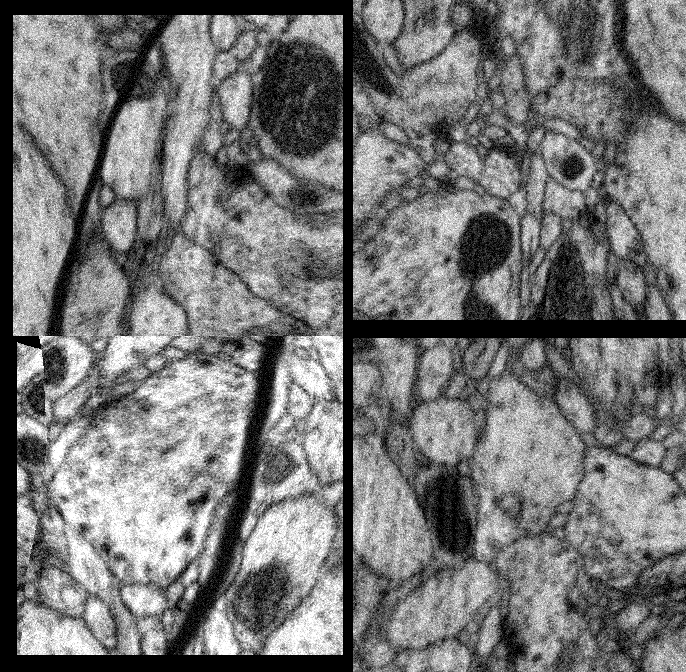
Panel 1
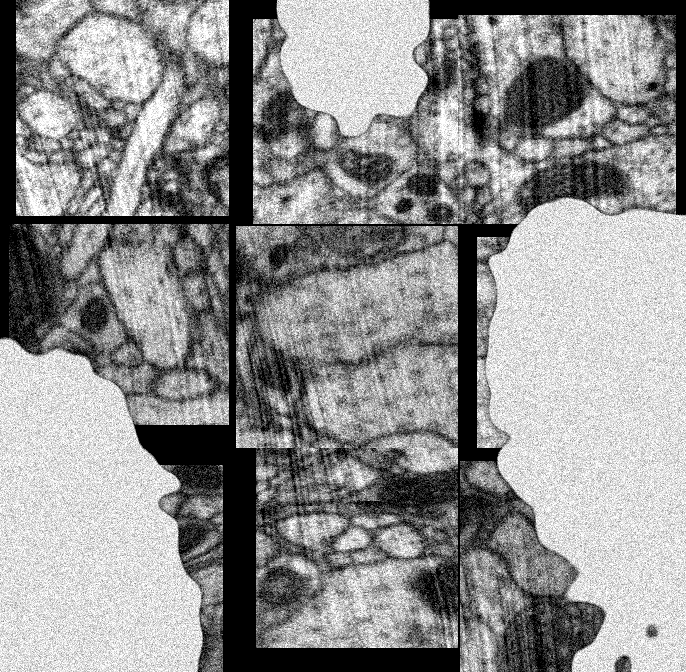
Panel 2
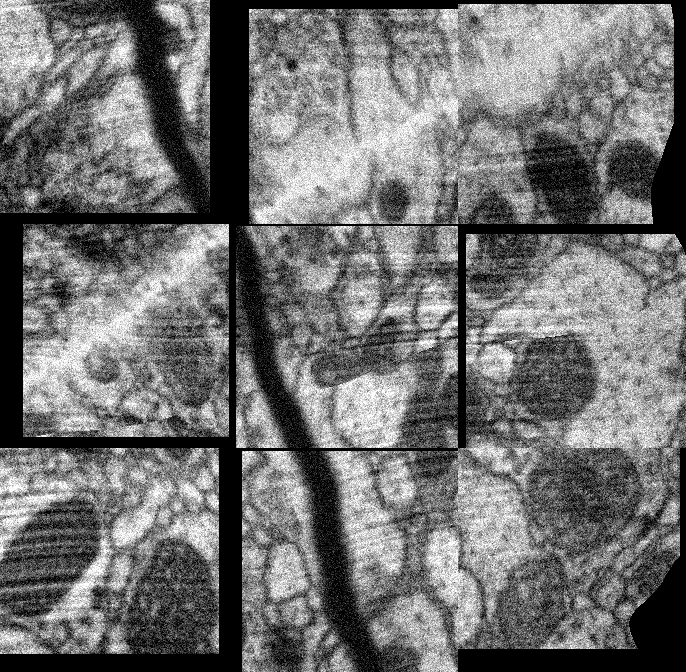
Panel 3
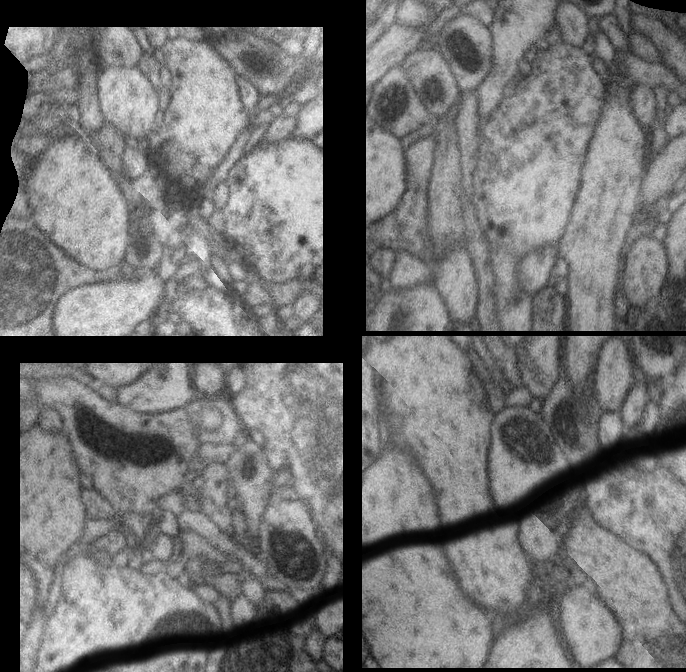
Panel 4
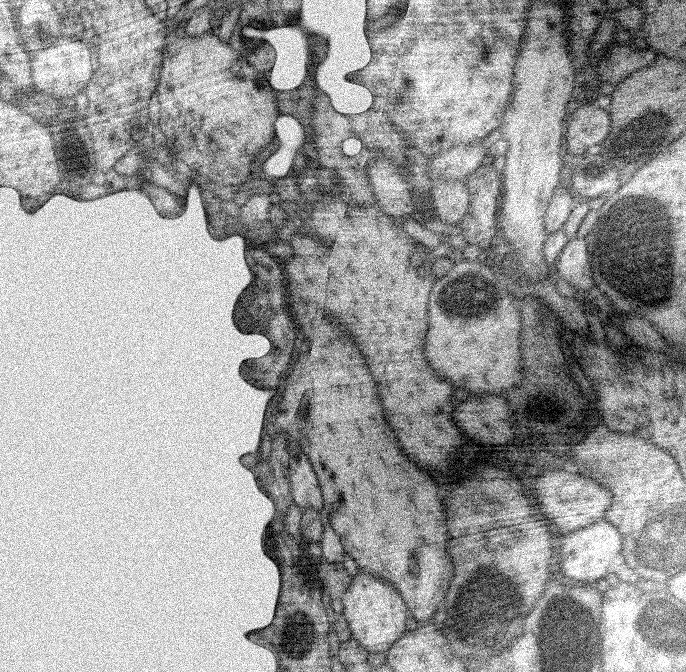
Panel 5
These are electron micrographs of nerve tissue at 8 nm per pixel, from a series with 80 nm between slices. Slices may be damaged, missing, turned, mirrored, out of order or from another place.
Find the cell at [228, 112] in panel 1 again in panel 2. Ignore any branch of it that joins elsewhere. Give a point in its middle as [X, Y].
[405, 542]

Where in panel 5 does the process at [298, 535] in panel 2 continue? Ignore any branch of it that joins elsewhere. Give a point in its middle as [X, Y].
[560, 210]

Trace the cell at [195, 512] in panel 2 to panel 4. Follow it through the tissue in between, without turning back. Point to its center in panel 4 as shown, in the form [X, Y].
[536, 270]

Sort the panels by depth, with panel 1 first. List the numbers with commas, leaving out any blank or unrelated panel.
1, 5, 4, 3, 2

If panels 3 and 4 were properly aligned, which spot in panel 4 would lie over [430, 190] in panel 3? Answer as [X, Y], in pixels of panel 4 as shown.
[621, 218]

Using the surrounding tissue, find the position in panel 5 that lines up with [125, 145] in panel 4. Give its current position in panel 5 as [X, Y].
[67, 107]

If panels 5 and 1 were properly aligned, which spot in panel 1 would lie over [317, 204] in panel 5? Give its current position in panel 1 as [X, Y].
[38, 578]

